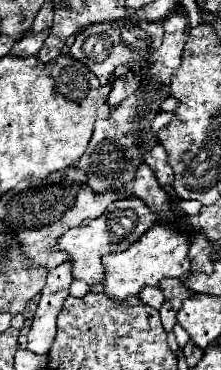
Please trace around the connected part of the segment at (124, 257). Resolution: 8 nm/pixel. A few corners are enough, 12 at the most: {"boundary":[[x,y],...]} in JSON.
{"boundary":[[150,227],[102,259],[104,293],[124,303],[190,271],[188,239]]}

